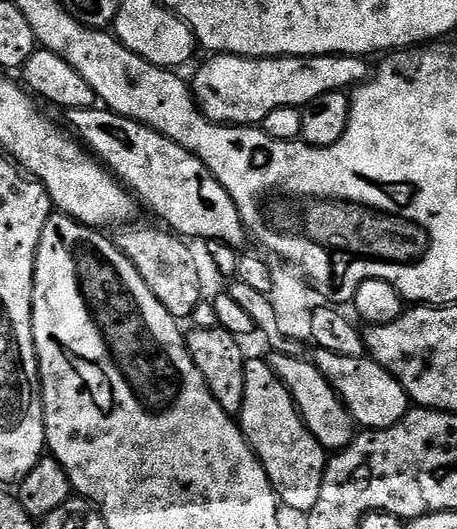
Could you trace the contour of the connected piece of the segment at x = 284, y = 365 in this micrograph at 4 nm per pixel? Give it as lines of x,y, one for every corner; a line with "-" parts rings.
272,351
270,355
271,369
289,390
299,417
305,422
313,438
317,438
319,445
331,454
349,447
357,435
357,425
352,420
349,410
343,405
343,399
335,393
333,386
329,386
321,370
317,370
317,366
310,359
303,360
302,355
290,356
277,351

